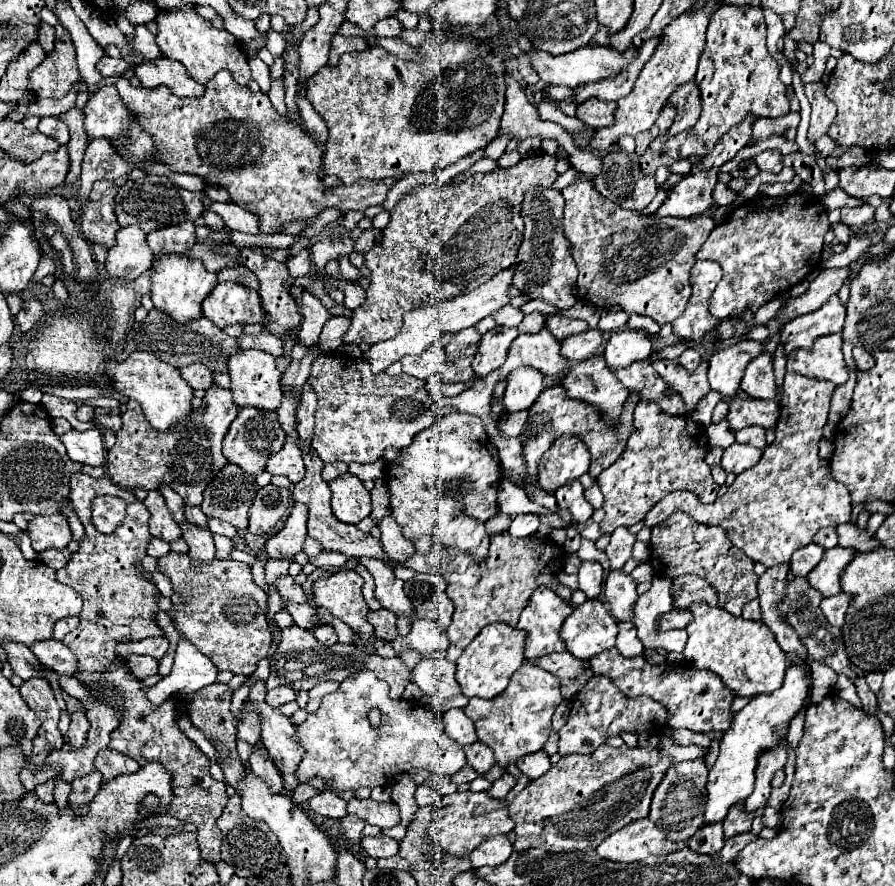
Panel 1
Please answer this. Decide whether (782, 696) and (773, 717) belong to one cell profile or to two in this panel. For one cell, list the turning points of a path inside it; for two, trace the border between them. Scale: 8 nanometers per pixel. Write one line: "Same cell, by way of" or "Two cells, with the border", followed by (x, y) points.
Same cell, by way of (780, 706)

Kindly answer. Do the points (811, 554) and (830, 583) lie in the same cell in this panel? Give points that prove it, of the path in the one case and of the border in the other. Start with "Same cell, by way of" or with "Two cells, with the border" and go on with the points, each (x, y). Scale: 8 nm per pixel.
Two cells, with the border (806, 578), (808, 576), (808, 573), (810, 573), (812, 569), (815, 569), (816, 565), (818, 565), (818, 563), (822, 560), (825, 550)

